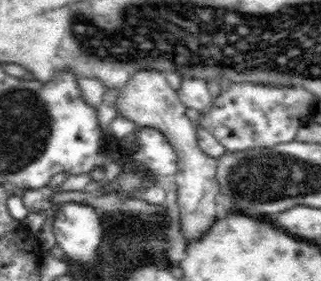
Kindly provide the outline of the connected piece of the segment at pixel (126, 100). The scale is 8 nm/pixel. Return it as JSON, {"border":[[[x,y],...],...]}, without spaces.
{"border":[[[140,70],[132,75],[128,84],[119,89],[116,115],[134,121],[137,127],[153,127],[160,130],[172,144],[178,156],[178,171],[175,173],[178,185],[178,208],[180,209],[179,227],[188,244],[198,241],[216,221],[216,197],[219,193],[216,172],[218,160],[206,155],[197,141],[196,123],[186,116],[186,106],[172,89],[165,74],[158,70]]]}

